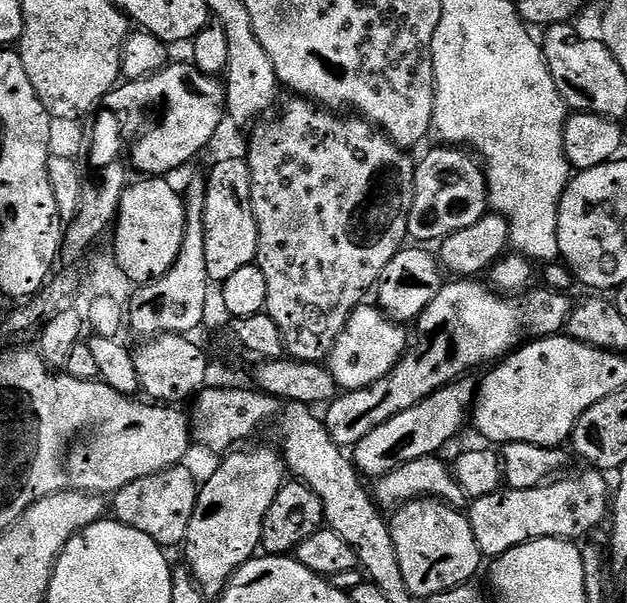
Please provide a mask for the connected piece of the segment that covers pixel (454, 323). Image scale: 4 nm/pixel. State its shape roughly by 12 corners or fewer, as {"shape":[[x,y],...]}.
{"shape":[[443,283],[401,362],[330,401],[353,449],[388,418],[527,338],[559,335],[574,305],[539,287],[507,298]]}

